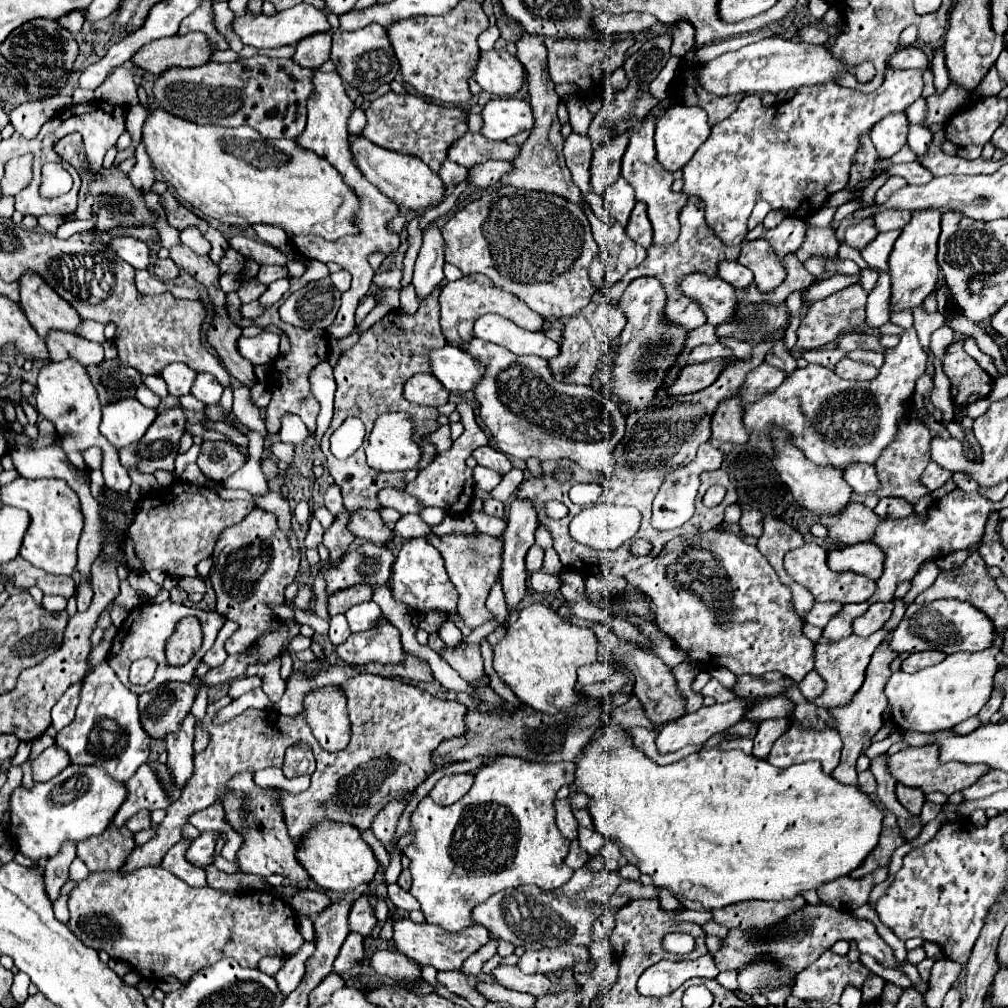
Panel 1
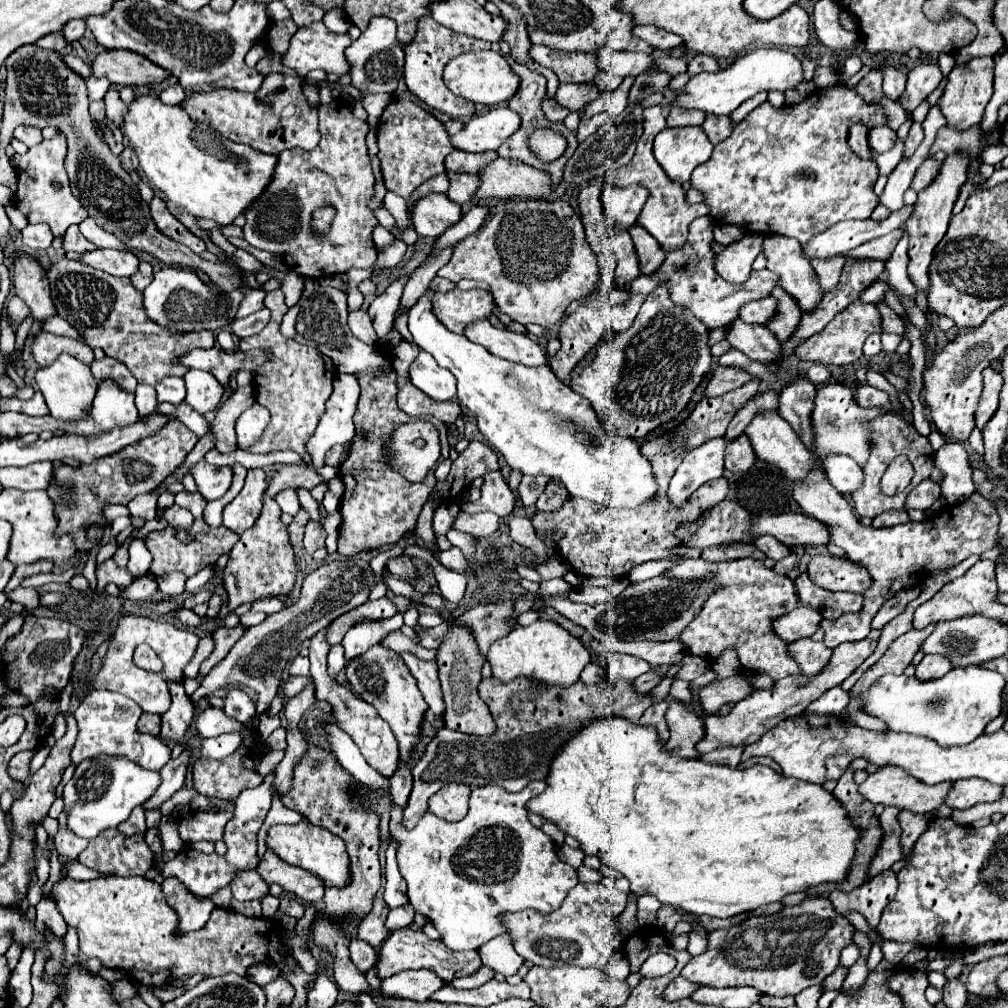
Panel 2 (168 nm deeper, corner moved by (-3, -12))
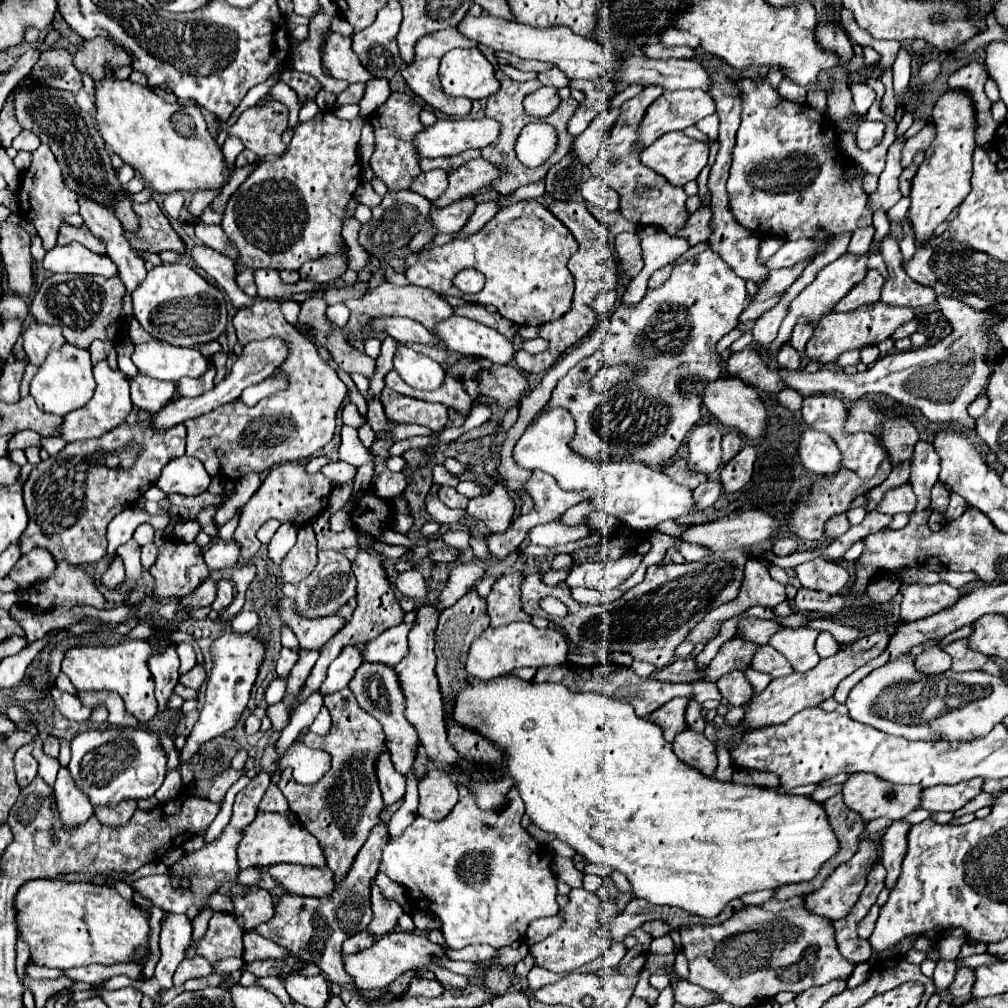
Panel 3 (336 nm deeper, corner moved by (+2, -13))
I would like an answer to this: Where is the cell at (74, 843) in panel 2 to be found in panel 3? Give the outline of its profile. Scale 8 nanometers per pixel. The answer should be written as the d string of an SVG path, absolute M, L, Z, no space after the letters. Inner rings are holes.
M59 768L57 780L53 784L55 800L59 806L59 816L63 826L71 828L77 824L83 824L89 816L93 816L93 806L87 794L83 790L77 790L75 782L71 782L71 774L67 768Z

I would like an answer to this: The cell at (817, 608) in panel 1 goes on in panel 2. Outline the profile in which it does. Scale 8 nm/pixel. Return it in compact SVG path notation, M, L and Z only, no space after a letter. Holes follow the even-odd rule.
M800 605L798 609L794 609L792 613L782 615L776 623L774 623L774 631L788 643L804 639L804 637L812 637L818 629L820 629L822 617L820 613L816 613L812 607L808 605Z

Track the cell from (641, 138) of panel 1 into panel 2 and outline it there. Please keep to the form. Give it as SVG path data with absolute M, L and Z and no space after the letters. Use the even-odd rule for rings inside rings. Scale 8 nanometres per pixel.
M648 107L644 109L644 133L638 141L638 149L632 157L632 161L626 167L620 167L614 171L614 185L620 187L628 187L628 185L644 185L648 189L648 201L642 207L642 213L638 215L638 223L660 243L660 247L670 253L676 249L682 249L686 243L686 235L688 235L688 225L694 217L700 215L708 215L708 207L704 203L696 203L696 205L686 205L684 203L684 189L680 183L674 183L672 179L668 179L668 175L660 169L658 161L654 159L652 153L652 143L654 137L666 127L666 119L664 119L664 111L660 107Z

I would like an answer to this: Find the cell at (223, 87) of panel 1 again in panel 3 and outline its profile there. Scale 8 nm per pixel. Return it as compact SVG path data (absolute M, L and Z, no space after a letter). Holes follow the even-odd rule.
M279 102L253 106L247 108L229 128L229 136L239 136L243 146L255 152L261 160L267 156L281 156L285 154L281 136L287 130L287 118L289 110Z

